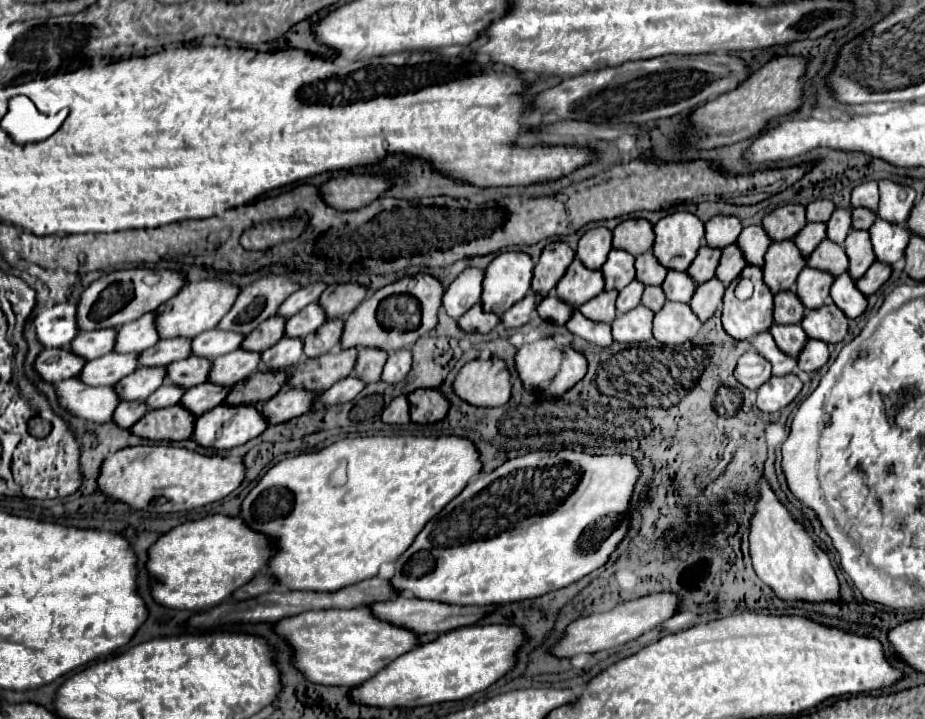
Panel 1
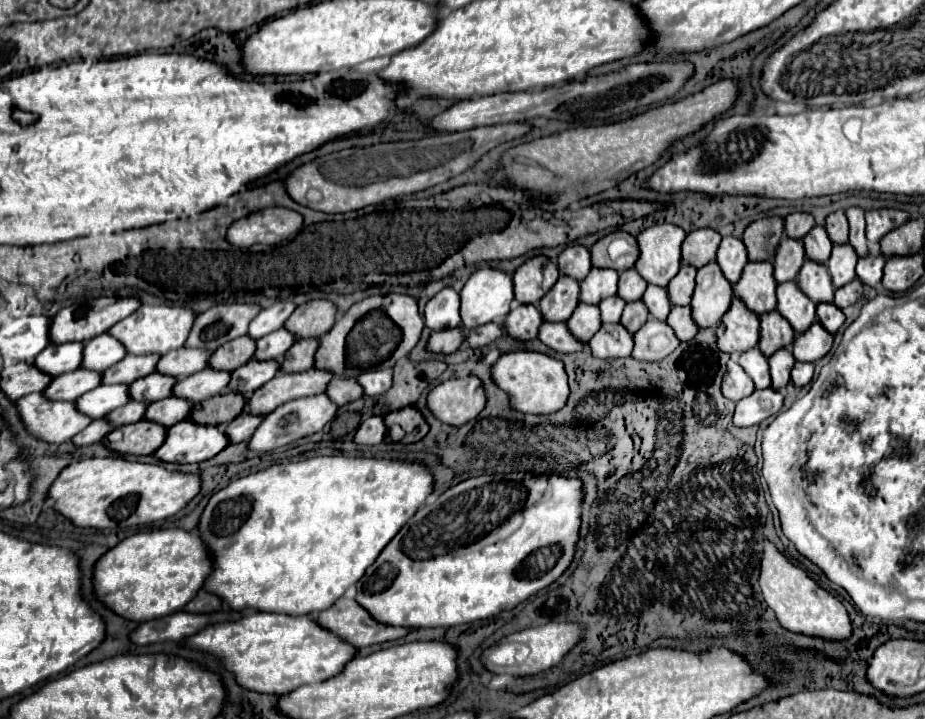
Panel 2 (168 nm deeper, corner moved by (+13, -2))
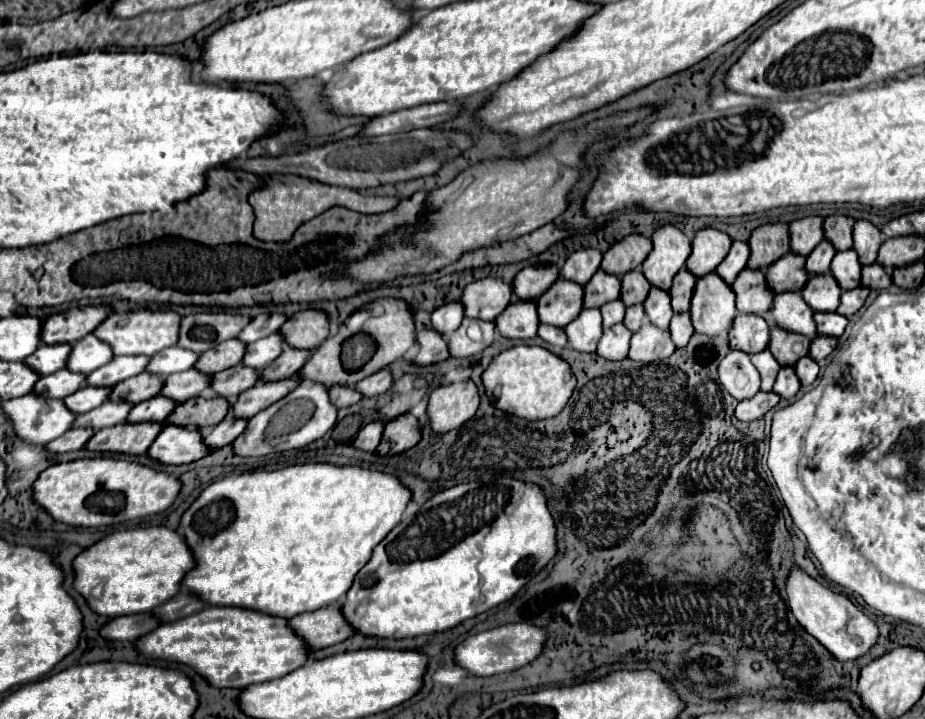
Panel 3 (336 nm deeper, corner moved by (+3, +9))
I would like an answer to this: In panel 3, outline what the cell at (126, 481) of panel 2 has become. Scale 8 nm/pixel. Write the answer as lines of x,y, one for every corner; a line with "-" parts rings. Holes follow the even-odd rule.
99,457
47,467
33,483
33,501
55,521
73,527
99,527
159,513
175,501
179,489
181,483
167,473
153,471
139,463

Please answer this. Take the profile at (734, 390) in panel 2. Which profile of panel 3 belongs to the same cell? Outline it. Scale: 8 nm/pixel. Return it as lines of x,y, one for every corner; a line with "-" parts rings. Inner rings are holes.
731,349
719,363
719,385
737,401
751,399
759,391
759,371
755,371
751,357
743,351

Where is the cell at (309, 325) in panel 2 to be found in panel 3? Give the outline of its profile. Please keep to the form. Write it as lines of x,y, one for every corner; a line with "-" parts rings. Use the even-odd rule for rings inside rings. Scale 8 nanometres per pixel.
305,309
287,319
279,331
283,339
287,339
289,347
315,351
327,339
329,319
323,311

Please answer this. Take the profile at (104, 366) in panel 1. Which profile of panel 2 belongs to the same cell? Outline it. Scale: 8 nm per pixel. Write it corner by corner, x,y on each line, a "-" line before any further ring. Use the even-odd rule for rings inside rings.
77,368
73,372
65,372
59,374
51,380
51,384
45,390
45,396
49,400
77,400
81,394
85,394
87,390
93,390
101,384
103,372
97,370
85,370
85,368

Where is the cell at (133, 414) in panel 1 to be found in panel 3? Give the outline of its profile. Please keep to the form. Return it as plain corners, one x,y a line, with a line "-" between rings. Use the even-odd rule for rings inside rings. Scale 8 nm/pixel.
71,429
71,431
63,433
59,439
47,443
45,449
47,449
49,453
67,453
67,451
77,451
77,449
81,449
81,447
87,443
87,439
89,439
91,435
93,435
91,429

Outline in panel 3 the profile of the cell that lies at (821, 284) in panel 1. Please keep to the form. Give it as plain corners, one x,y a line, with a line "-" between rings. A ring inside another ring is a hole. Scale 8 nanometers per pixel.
801,293
775,295
769,315
769,323
779,323
779,327
787,327
787,331
799,331
799,335
807,335
809,339
815,337
813,311
803,301

